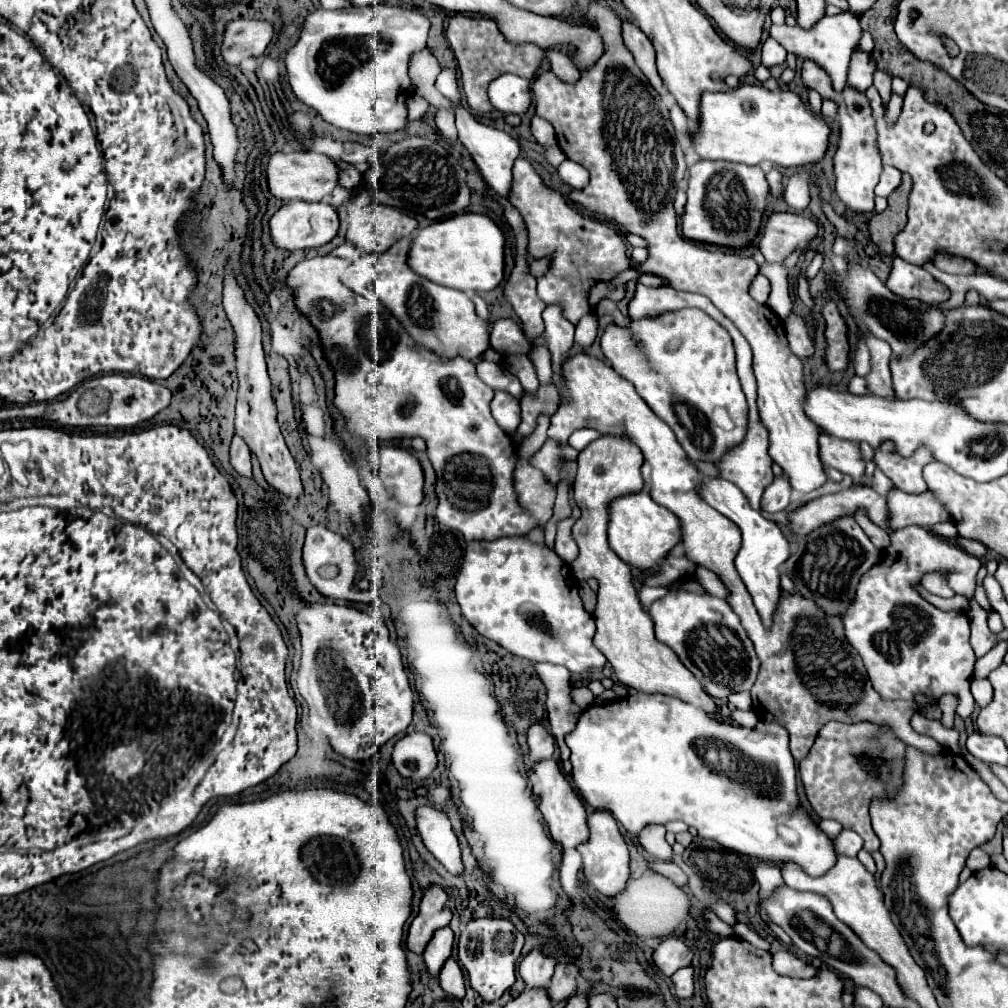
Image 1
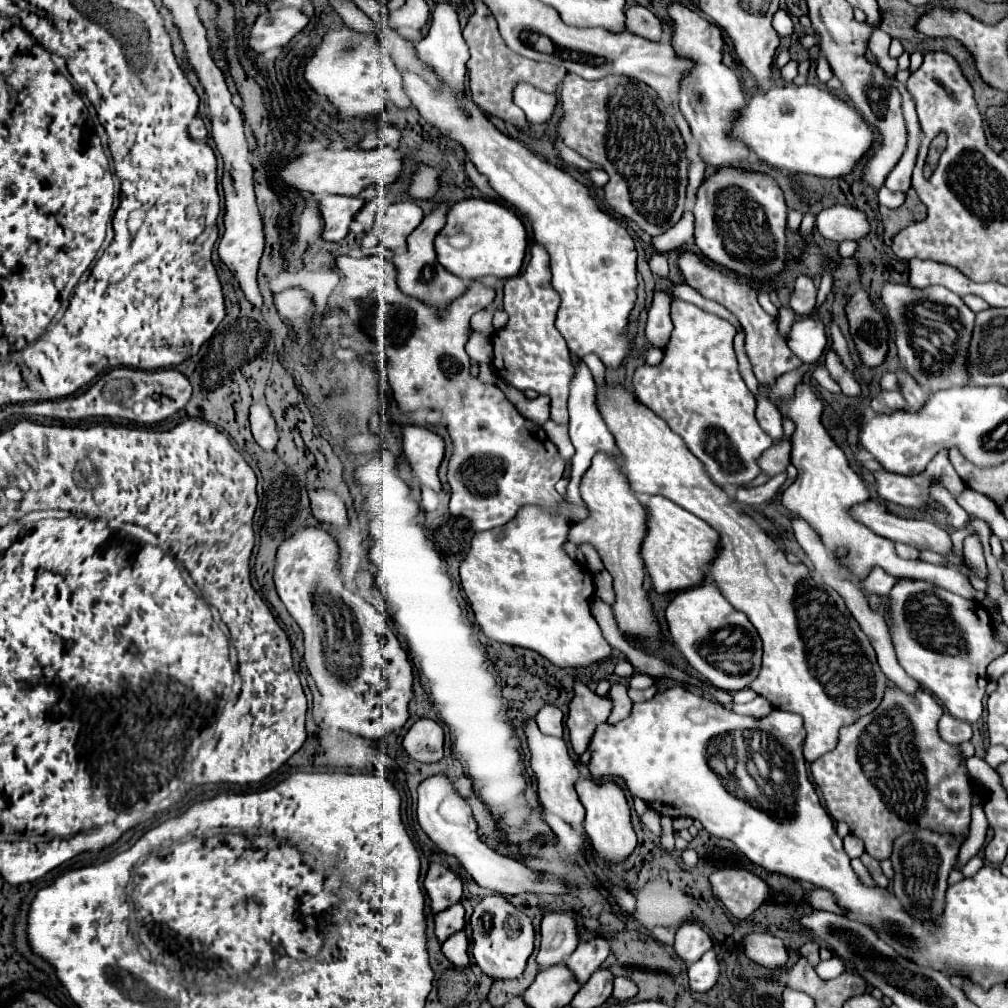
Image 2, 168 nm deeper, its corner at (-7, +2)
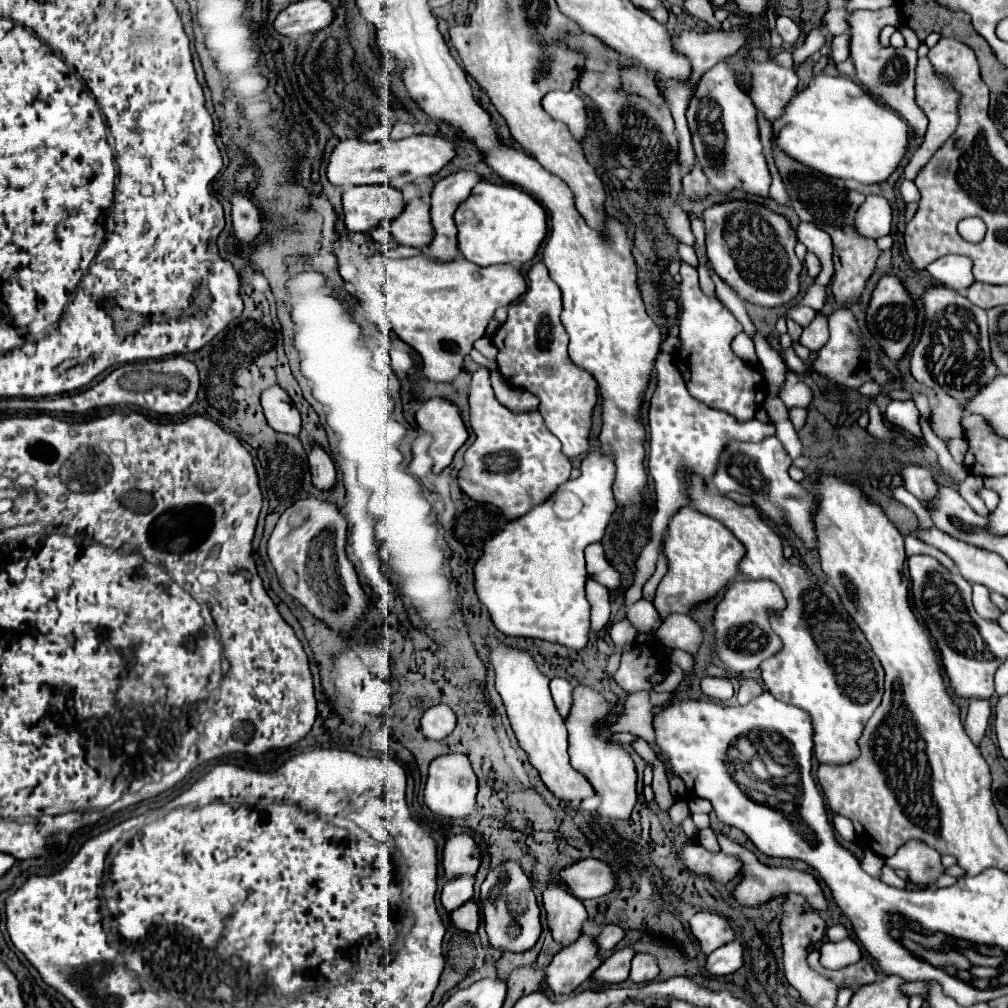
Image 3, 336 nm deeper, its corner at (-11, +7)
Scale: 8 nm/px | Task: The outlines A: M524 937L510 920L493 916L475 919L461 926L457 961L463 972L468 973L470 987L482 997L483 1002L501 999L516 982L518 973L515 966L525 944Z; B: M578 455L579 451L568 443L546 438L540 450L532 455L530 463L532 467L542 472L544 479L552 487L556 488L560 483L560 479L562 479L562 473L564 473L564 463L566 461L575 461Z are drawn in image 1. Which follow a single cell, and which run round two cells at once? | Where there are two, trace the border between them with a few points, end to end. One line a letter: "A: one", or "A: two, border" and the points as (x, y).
A: one
B: one

